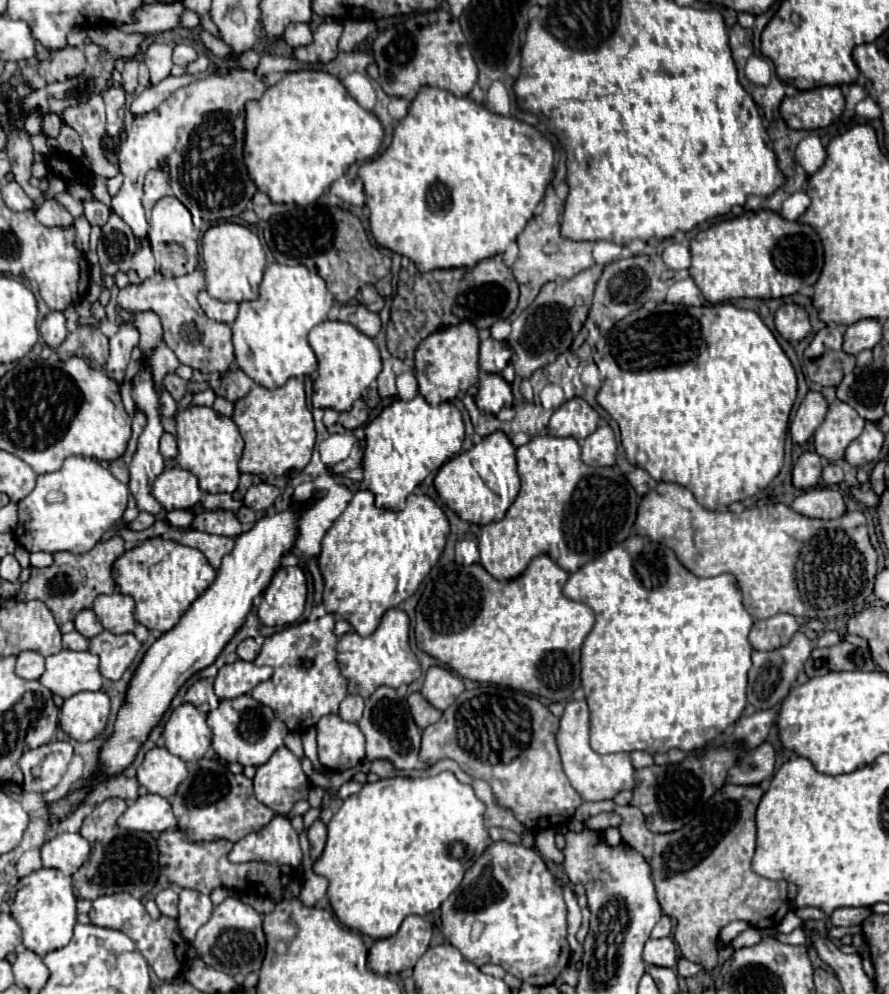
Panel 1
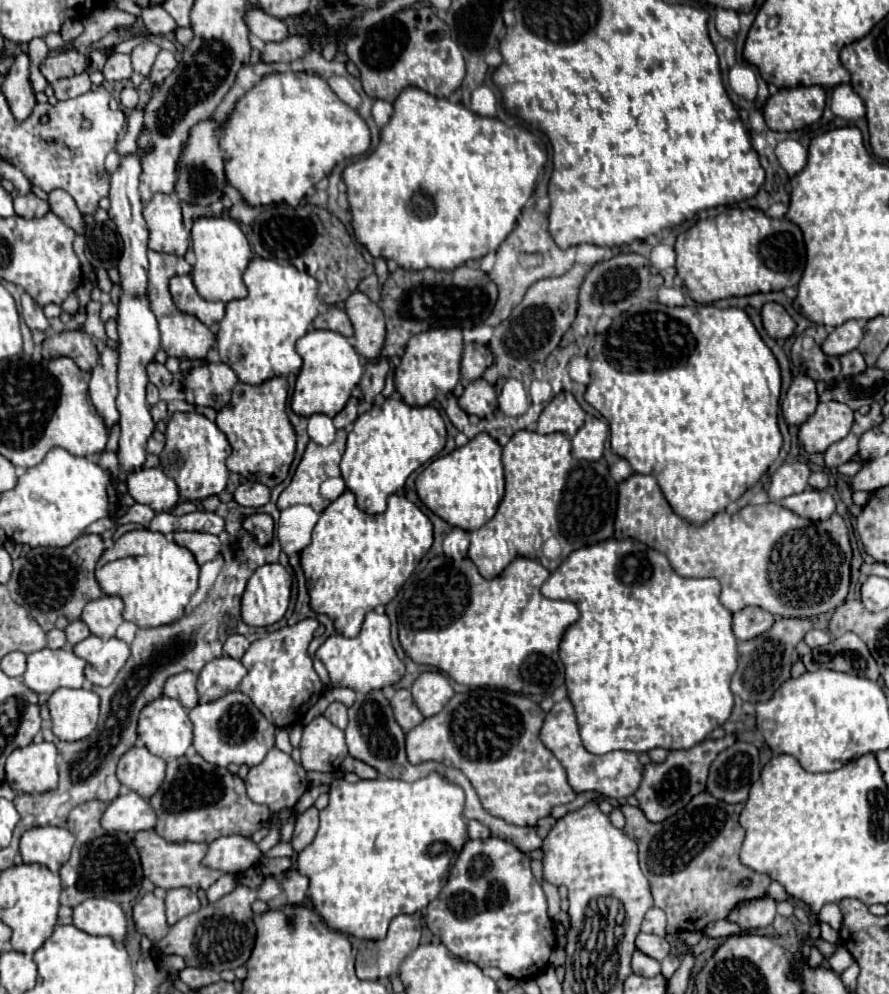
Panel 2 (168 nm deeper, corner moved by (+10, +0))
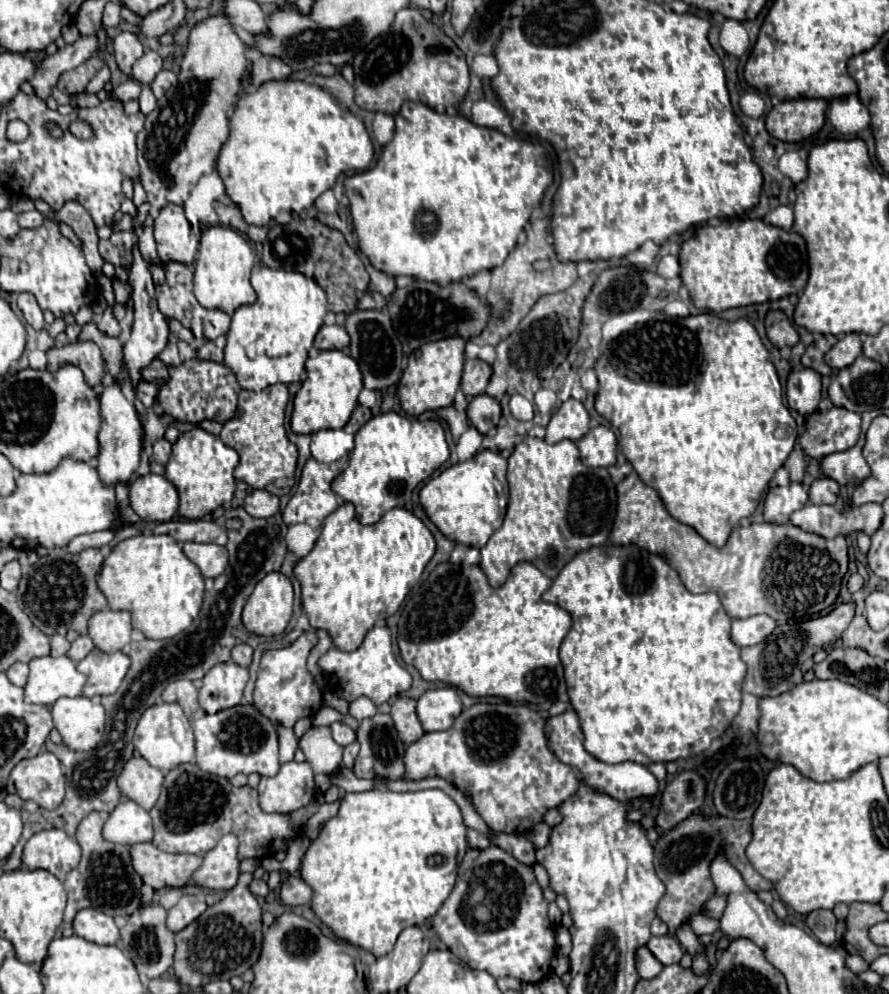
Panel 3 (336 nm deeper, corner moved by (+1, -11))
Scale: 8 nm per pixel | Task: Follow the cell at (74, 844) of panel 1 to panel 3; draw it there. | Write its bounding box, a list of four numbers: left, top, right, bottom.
[23,828,79,880]

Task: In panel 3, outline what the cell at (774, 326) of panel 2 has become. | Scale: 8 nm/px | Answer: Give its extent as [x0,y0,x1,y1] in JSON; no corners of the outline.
[765,310,799,348]

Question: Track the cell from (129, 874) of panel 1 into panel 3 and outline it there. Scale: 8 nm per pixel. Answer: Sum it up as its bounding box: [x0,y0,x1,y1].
[63,812,141,922]

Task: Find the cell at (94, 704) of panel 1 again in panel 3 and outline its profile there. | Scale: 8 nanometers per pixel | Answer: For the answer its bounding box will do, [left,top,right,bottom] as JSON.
[51,696,105,750]

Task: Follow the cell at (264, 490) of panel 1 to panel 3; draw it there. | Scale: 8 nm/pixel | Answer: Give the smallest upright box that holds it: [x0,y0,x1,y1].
[243,490,279,518]

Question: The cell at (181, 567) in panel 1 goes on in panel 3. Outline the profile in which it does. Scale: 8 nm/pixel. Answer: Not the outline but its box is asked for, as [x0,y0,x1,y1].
[97,534,203,640]

